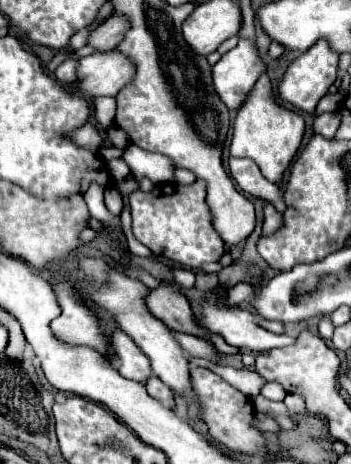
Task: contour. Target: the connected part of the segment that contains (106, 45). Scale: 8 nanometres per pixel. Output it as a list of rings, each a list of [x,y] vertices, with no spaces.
[[[110,16],[106,22],[102,22],[96,30],[90,32],[86,44],[92,46],[96,52],[114,50],[118,42],[124,38],[126,30],[128,30],[128,24],[126,20],[122,20],[122,16]]]

